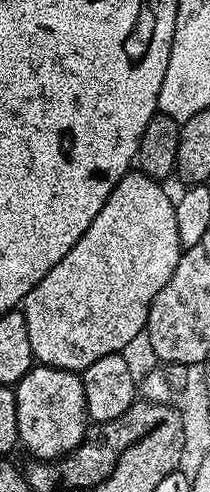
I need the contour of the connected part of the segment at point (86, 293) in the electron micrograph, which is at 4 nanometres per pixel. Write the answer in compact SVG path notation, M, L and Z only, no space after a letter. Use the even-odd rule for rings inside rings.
M129 170L118 186L114 186L110 198L106 198L106 206L98 210L98 218L86 226L86 234L74 242L70 254L66 254L66 258L24 296L22 311L26 330L30 330L30 350L43 367L80 374L90 362L98 362L98 358L106 358L106 354L123 353L127 344L134 343L139 336L141 339L150 306L158 290L170 282L170 274L174 274L182 251L178 242L178 222L174 219L176 205L164 187L161 181L139 170Z

